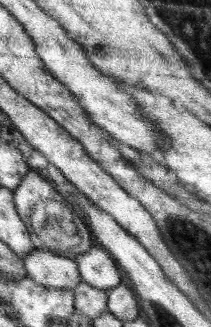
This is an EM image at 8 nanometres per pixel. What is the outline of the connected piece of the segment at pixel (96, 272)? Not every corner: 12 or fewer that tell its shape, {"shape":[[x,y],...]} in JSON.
{"shape":[[95,244],[78,254],[81,282],[108,292],[121,282],[116,262]]}

